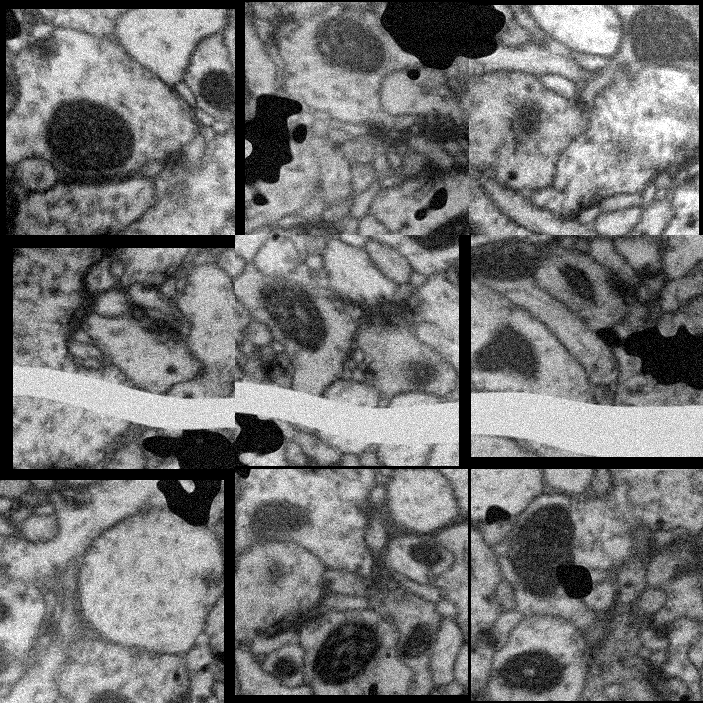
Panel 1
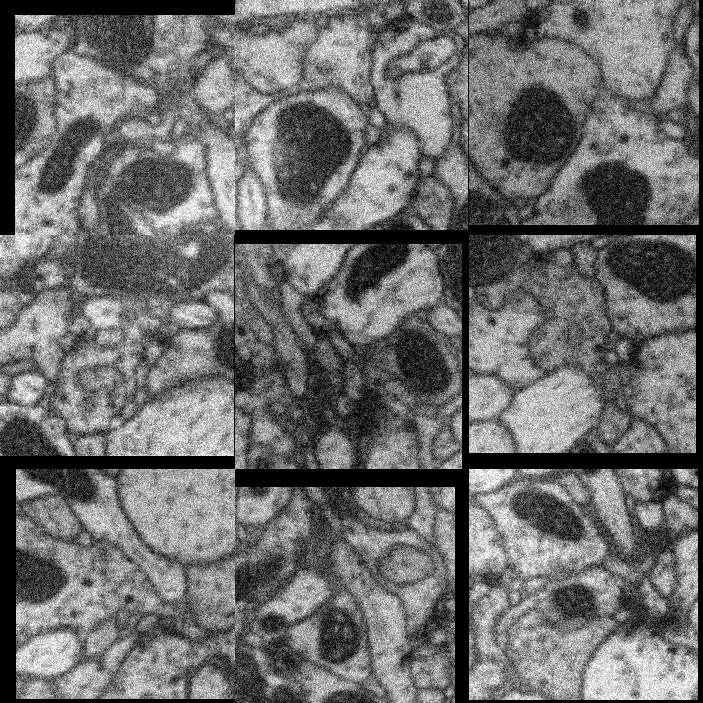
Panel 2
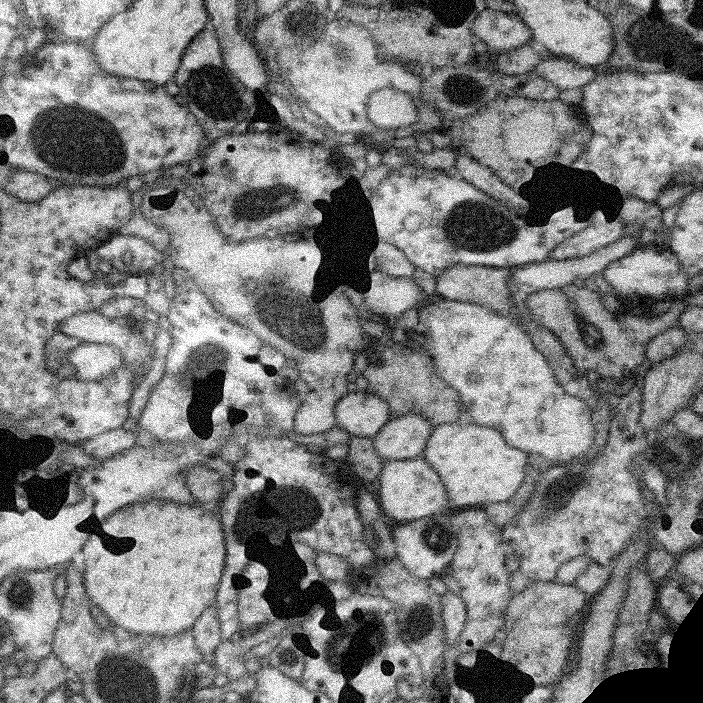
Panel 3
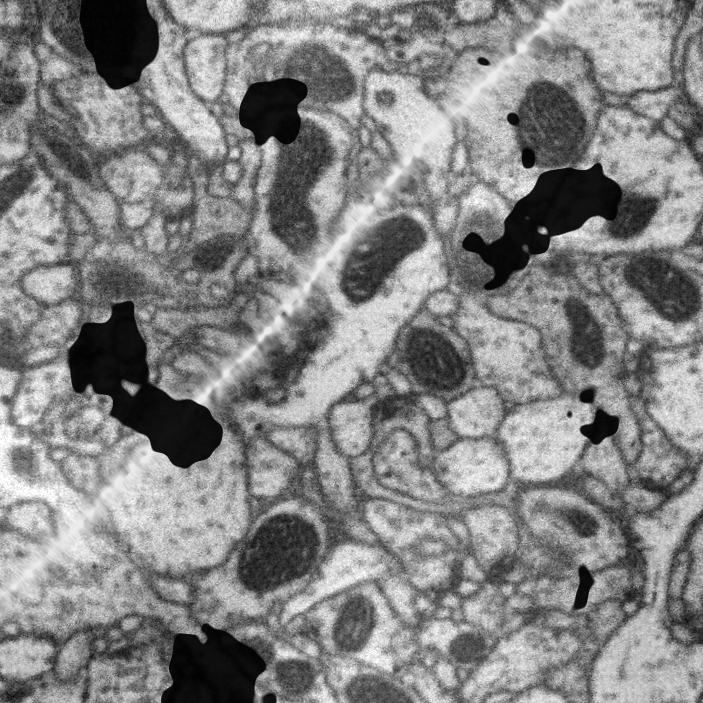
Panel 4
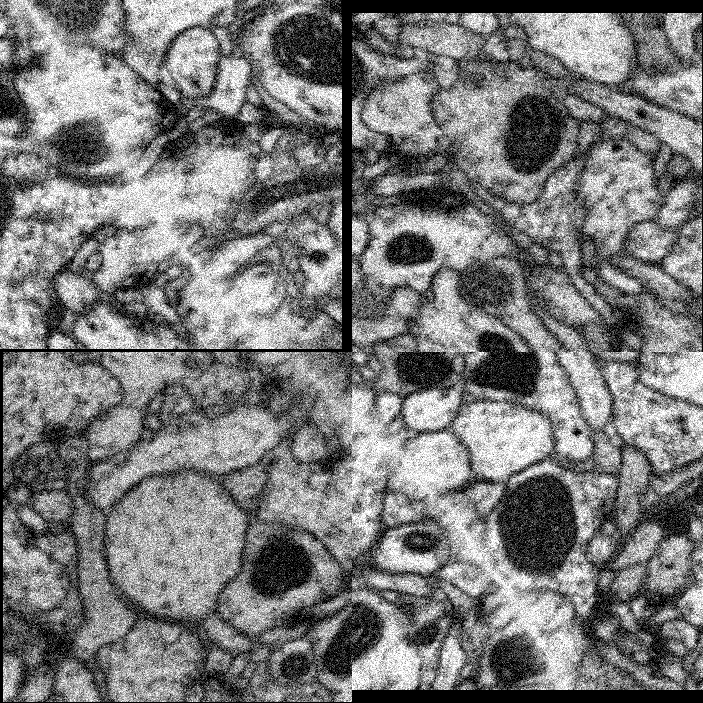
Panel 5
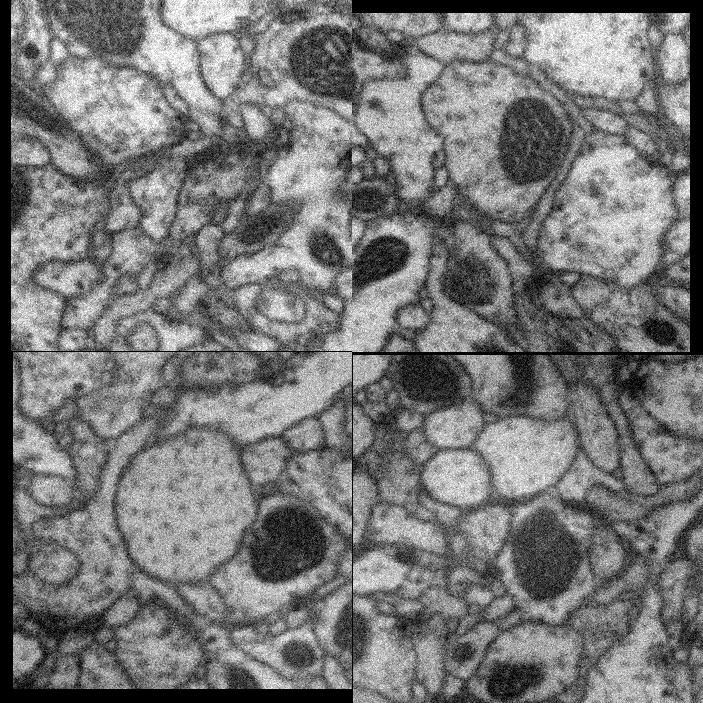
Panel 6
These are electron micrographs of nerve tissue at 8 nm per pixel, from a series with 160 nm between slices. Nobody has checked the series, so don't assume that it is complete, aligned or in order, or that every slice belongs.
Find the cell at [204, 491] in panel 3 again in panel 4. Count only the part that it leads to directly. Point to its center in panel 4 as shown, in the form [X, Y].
[272, 471]

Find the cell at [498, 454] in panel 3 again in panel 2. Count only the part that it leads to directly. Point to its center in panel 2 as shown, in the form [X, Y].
[547, 420]

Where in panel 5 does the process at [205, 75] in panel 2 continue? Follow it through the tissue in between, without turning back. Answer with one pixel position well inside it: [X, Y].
[194, 59]

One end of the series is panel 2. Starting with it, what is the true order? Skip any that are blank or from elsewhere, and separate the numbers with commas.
2, 4, 6, 5, 1, 3

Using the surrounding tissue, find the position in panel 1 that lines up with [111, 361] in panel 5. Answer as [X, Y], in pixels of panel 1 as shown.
[118, 358]

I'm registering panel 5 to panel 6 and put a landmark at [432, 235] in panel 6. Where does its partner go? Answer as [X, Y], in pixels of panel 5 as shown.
[439, 228]

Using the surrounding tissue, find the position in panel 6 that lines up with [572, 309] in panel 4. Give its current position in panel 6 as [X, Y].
[554, 327]

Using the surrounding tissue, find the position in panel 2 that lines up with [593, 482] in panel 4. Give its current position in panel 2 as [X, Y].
[583, 484]

